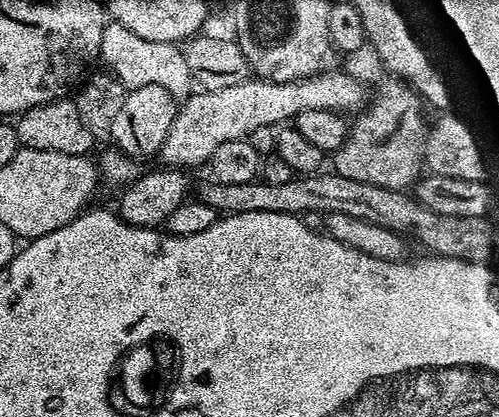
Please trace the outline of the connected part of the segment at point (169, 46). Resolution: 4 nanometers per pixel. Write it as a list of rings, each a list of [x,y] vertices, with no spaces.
[[[110,23],[100,39],[100,61],[106,64],[103,66],[110,73],[118,77],[126,91],[159,85],[168,90],[175,99],[185,99],[192,93],[190,72],[184,67],[182,52],[177,44],[169,41],[156,43],[152,39],[140,39],[140,35],[128,31],[128,27]]]

